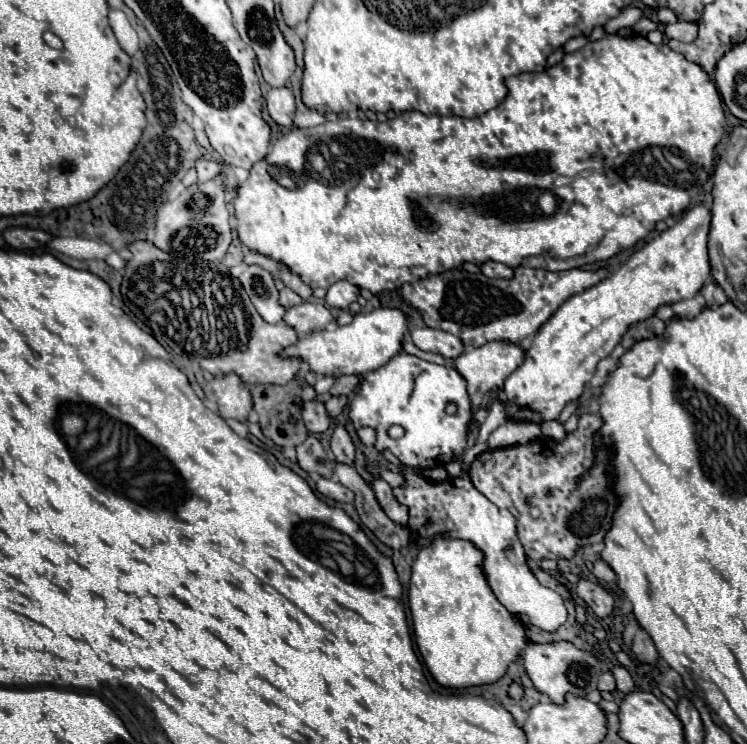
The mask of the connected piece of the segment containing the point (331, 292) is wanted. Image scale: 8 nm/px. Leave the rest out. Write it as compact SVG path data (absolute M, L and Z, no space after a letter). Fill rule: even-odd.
M340 280L340 282L336 282L336 284L332 284L332 286L328 288L326 302L328 302L330 306L336 306L336 308L346 310L352 302L356 302L358 294L360 294L360 288L358 288L358 286L350 284L348 280Z

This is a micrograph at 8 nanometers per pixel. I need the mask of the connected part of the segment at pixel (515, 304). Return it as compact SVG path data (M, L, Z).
M518 266L512 280L492 280L482 274L470 274L462 268L454 268L436 276L416 280L402 286L402 296L424 316L424 322L432 328L440 328L462 338L466 348L484 346L492 340L510 340L520 344L524 338L538 332L538 328L560 308L570 296L594 286L606 276L606 270L566 270L548 272Z

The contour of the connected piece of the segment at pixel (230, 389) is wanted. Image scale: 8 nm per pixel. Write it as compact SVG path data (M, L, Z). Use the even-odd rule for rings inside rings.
M236 374L212 378L204 386L204 394L210 402L216 402L218 414L222 418L234 418L238 422L246 422L248 412L252 410L250 388Z

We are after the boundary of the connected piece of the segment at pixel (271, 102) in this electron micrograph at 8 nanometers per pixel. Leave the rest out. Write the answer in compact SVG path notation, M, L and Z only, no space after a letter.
M288 86L272 88L266 96L266 106L276 124L288 126L288 128L292 126L292 120L296 114L296 102L294 102L294 94Z

